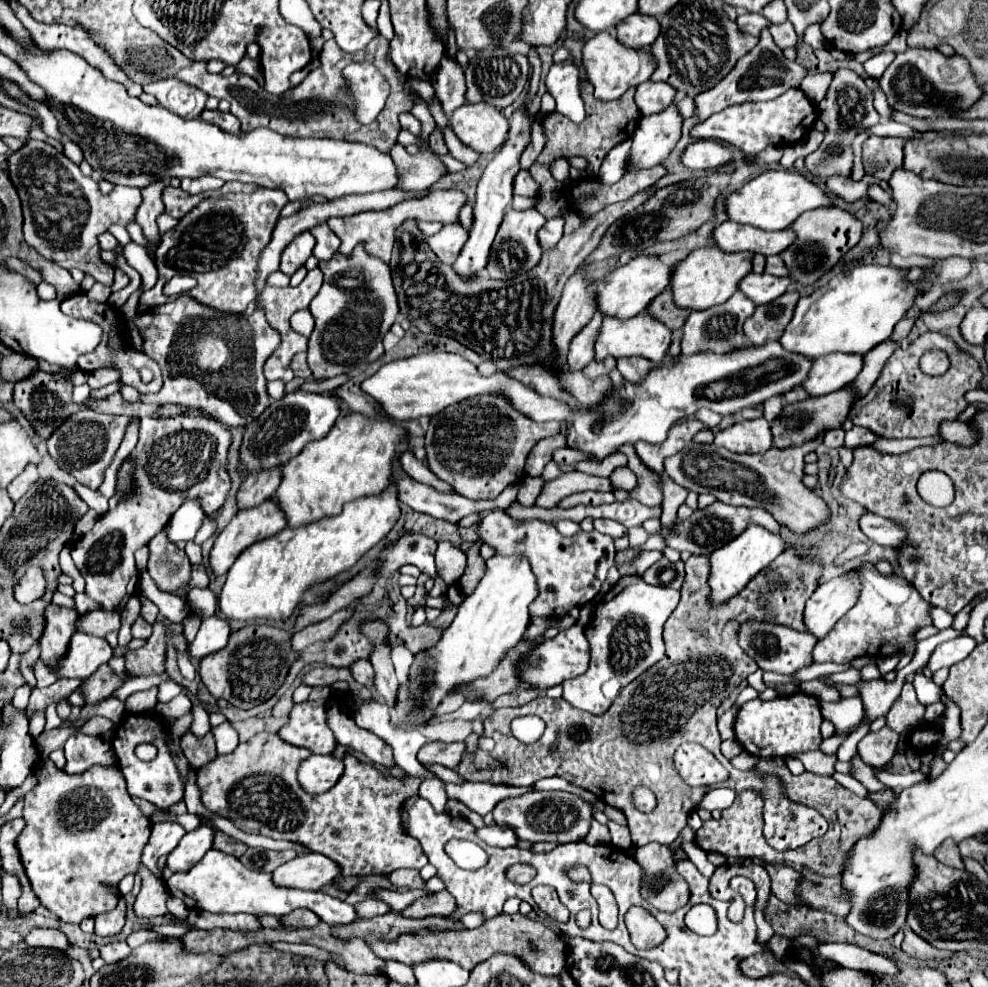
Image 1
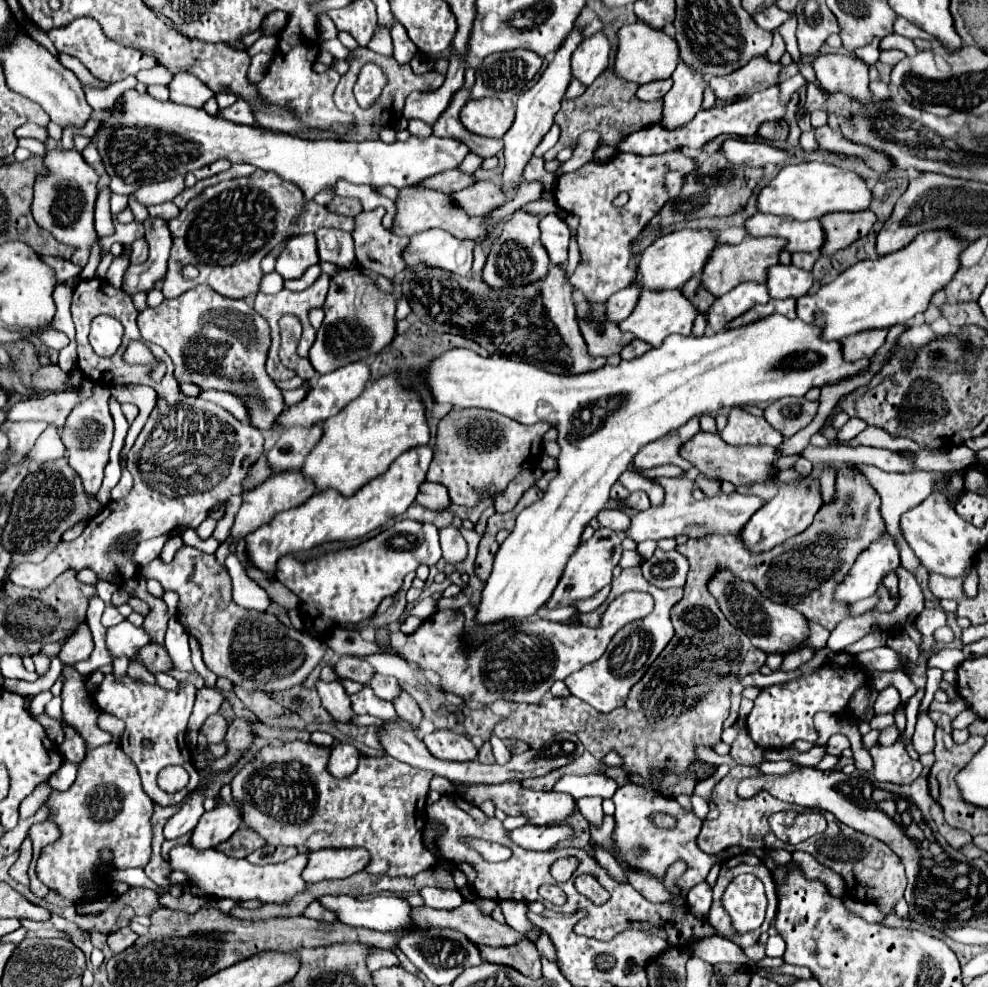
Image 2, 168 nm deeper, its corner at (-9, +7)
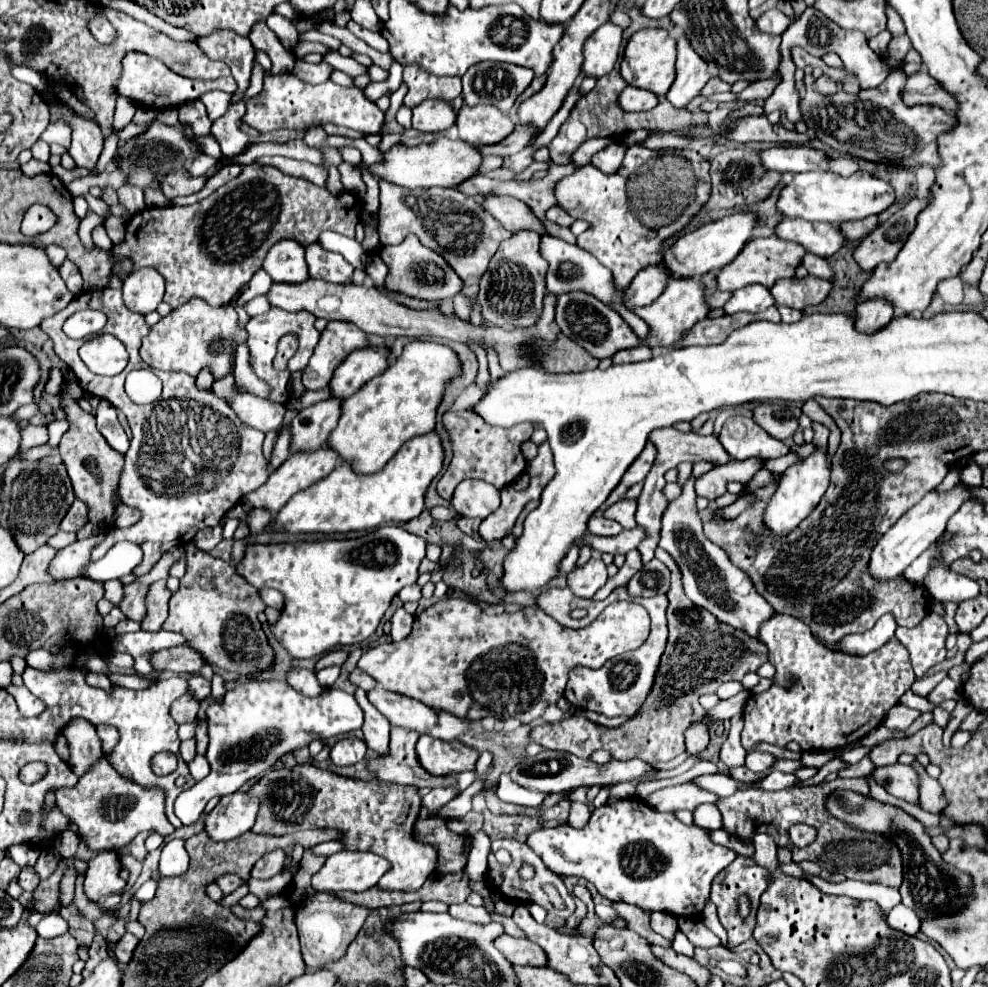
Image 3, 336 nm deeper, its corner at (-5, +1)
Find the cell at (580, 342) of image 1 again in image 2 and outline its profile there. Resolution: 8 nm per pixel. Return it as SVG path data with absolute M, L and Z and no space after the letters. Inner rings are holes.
M630 285L626 287L624 291L618 291L616 295L612 295L608 301L606 301L606 315L612 323L620 323L624 321L630 313L632 313L632 307L636 305L636 299L640 297L640 287L636 285Z

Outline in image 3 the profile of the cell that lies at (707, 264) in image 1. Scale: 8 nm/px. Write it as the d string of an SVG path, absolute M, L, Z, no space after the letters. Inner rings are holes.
M764 237L764 239L752 239L748 241L748 245L744 245L744 249L736 255L736 259L728 265L724 265L718 275L716 275L716 283L720 291L736 291L748 285L764 285L766 289L770 289L776 279L782 277L792 277L794 269L800 265L802 255L806 253L804 247L800 247L798 243L790 243L790 241L780 241L778 237Z

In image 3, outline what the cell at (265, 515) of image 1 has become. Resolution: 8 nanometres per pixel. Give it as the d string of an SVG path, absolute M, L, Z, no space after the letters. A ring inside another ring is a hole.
M320 447L318 451L312 451L312 453L292 453L278 469L274 469L270 473L268 481L262 487L258 487L256 491L242 497L242 505L250 507L250 509L268 509L270 513L278 513L292 499L292 495L296 495L298 491L304 491L310 485L314 485L316 481L324 479L330 471L334 471L334 467L338 463L340 463L340 457L336 457L336 453L332 453L332 449L328 449L328 447Z

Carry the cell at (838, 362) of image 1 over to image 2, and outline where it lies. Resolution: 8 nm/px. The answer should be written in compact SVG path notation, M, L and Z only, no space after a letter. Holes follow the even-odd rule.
M888 329L884 331L864 331L860 335L848 335L848 339L842 339L844 355L850 361L862 359L862 357L872 357L886 341Z

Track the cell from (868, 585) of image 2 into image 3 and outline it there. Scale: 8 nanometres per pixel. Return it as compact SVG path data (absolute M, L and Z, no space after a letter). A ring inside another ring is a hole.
M954 487L948 493L938 493L936 489L930 491L918 505L914 505L908 513L904 513L898 523L894 523L876 543L872 555L870 555L870 563L868 563L868 573L872 577L878 577L880 581L890 581L894 577L900 577L904 573L904 569L916 559L920 557L946 529L948 517L952 517L952 513L956 513L956 509L970 499L968 493L962 487Z

